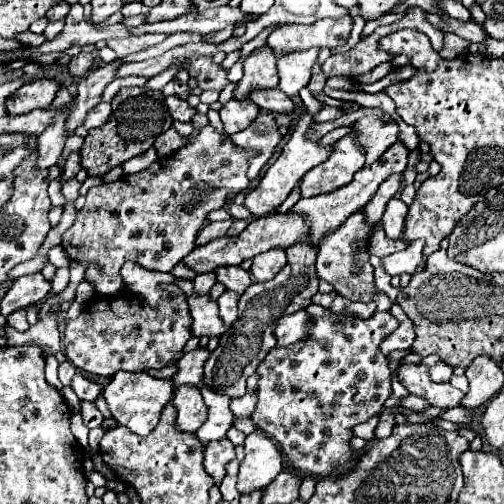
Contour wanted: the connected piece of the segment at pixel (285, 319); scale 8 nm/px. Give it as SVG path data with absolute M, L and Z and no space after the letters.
M298 310L290 316L282 316L276 326L278 346L290 346L300 342L302 338L308 338L310 326L312 326L312 318L306 310Z

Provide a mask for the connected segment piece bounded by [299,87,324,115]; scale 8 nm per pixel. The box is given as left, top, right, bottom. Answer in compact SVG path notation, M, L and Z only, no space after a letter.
M307 87L302 88L302 90L299 92L299 95L304 103L305 108L312 115L318 113L322 109L324 104L310 94L310 91Z

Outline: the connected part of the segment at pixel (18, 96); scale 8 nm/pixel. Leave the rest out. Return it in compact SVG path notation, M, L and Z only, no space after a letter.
M48 78L34 80L24 84L14 96L6 100L6 112L8 116L18 116L18 114L28 114L36 108L48 108L58 92L60 84Z

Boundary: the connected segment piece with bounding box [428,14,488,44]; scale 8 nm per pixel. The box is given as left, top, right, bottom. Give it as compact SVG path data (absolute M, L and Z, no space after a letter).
M428 14L428 18L430 18L430 22L434 22L442 32L454 32L454 34L458 34L460 38L464 38L464 40L468 40L468 42L484 44L486 38L488 38L486 30L484 30L480 24L472 22L472 20L470 20L470 22L460 22L460 20L454 20L454 18L442 20L442 18L436 16L436 14Z

